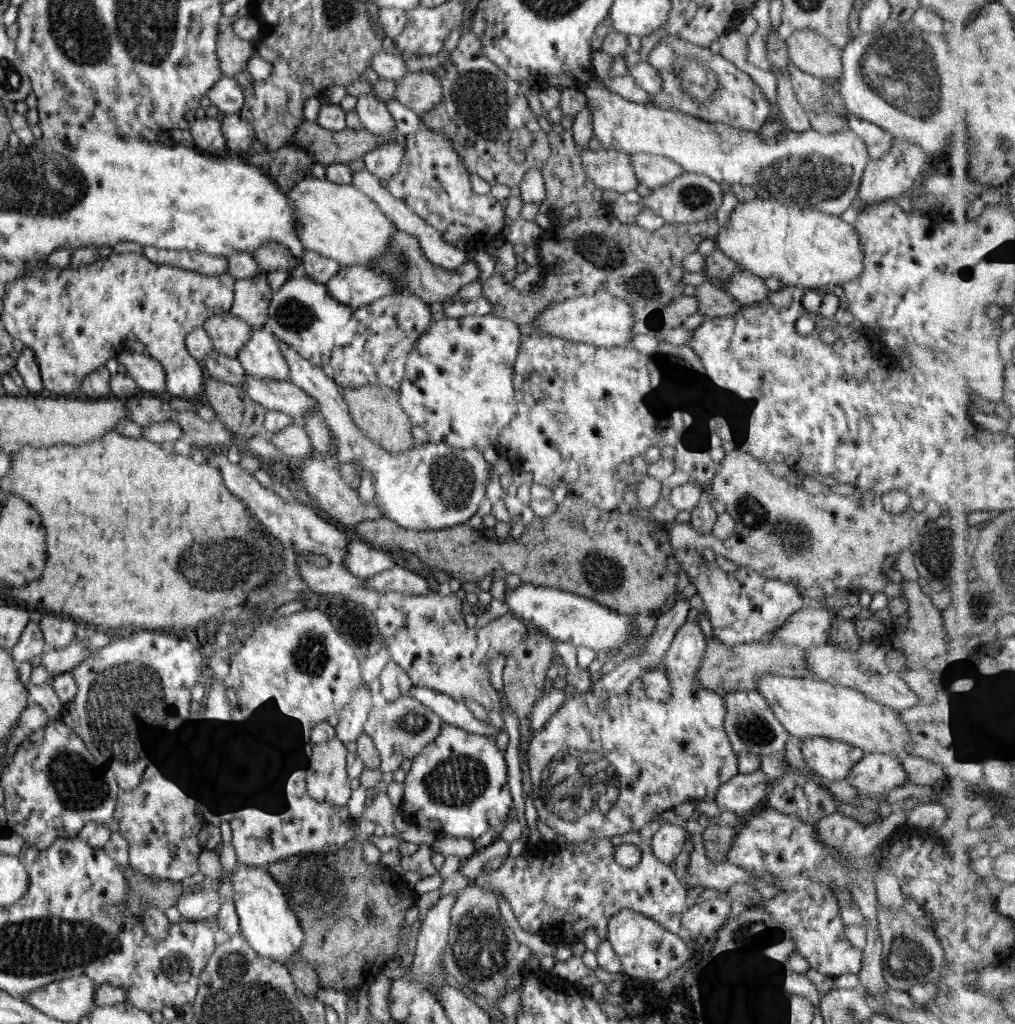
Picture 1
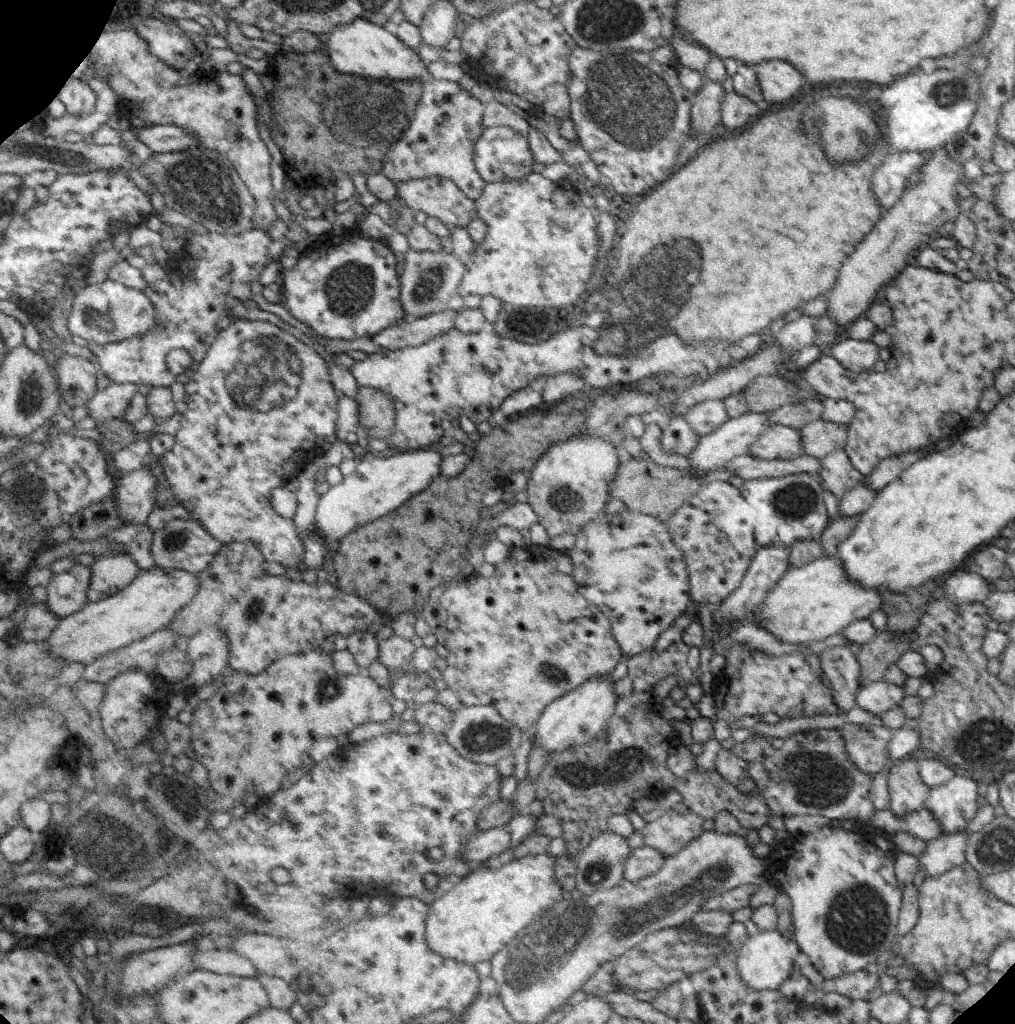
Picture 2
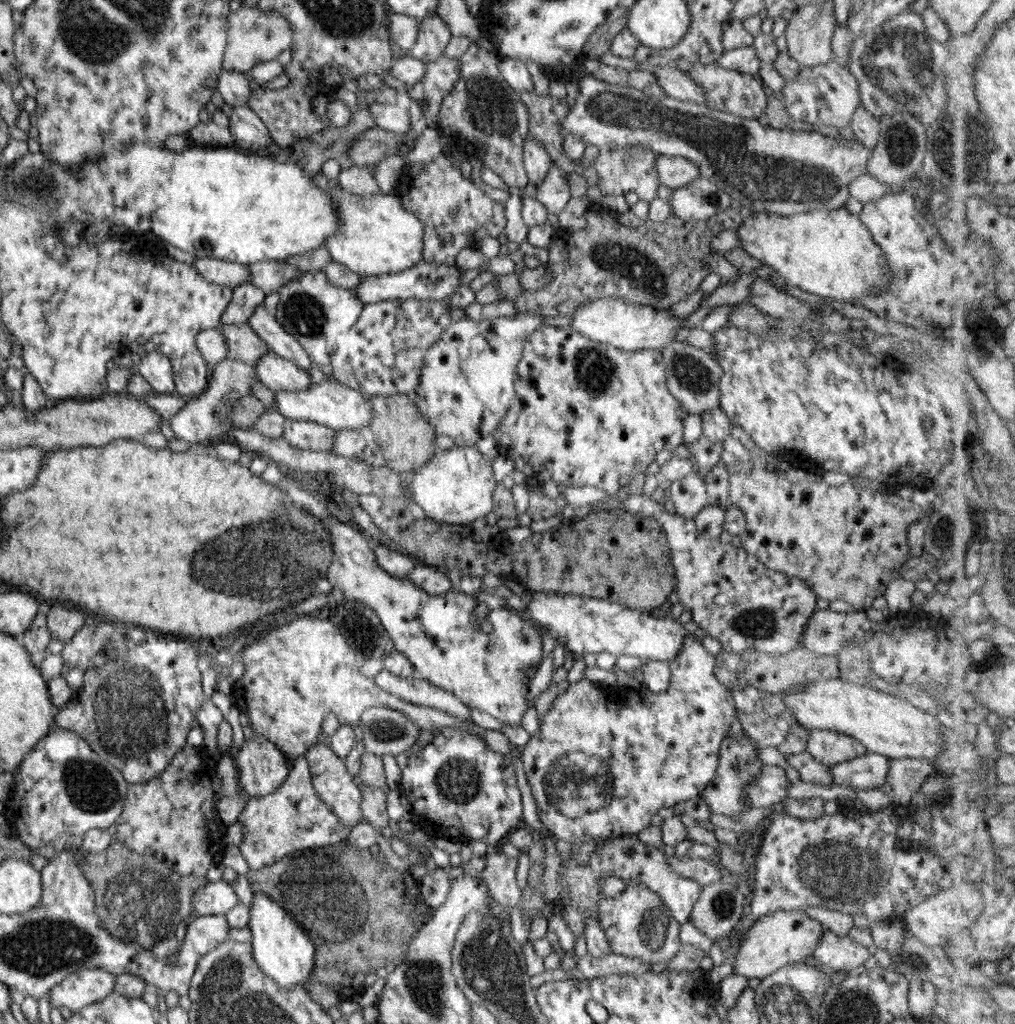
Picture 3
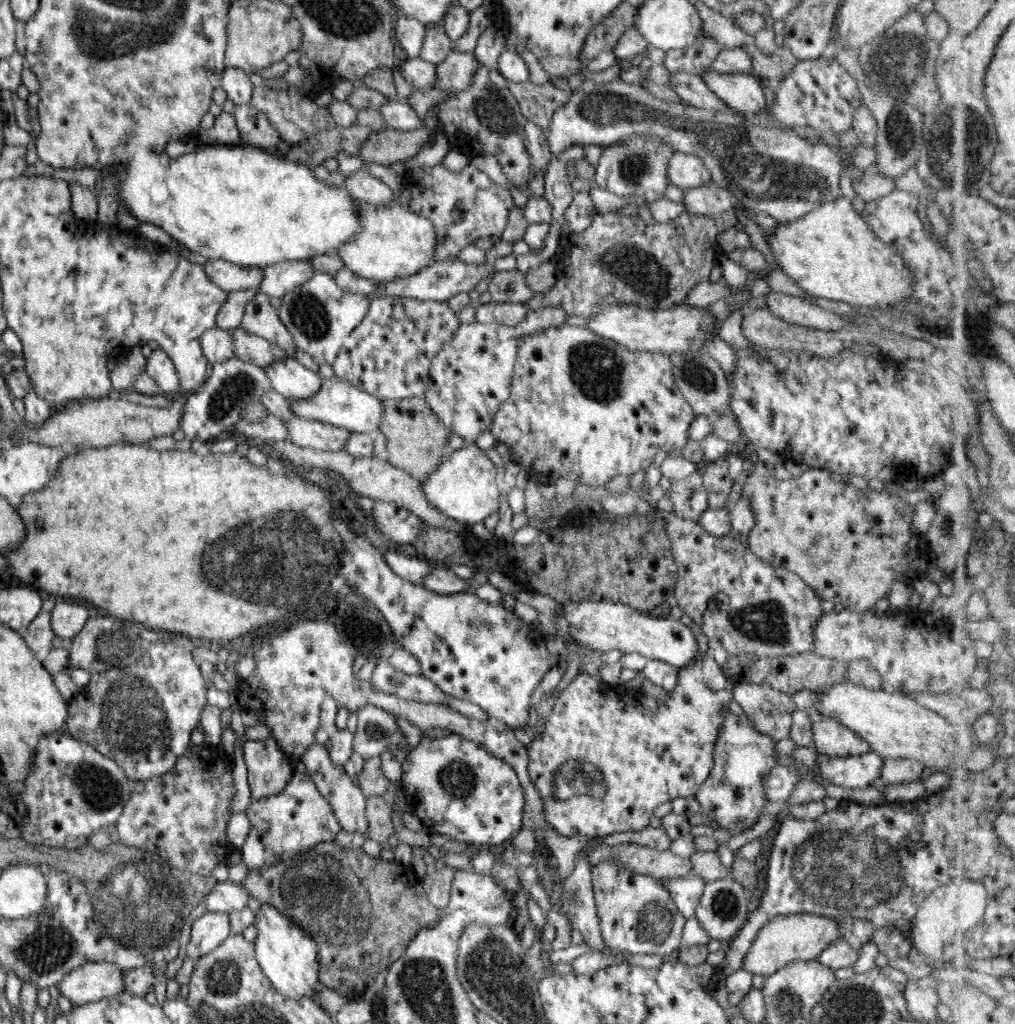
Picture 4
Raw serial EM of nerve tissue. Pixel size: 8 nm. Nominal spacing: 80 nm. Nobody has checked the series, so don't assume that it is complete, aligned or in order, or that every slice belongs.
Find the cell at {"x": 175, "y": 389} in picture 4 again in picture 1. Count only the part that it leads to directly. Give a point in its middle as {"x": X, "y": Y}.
{"x": 148, "y": 373}

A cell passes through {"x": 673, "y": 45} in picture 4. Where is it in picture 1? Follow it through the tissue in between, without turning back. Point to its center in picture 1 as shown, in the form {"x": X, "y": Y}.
{"x": 644, "y": 10}

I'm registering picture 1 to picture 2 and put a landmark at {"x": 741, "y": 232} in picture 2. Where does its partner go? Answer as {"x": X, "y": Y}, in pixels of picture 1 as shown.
{"x": 144, "y": 540}

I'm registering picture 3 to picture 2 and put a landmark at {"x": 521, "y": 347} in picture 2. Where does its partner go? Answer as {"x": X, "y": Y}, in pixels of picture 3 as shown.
{"x": 380, "y": 617}

